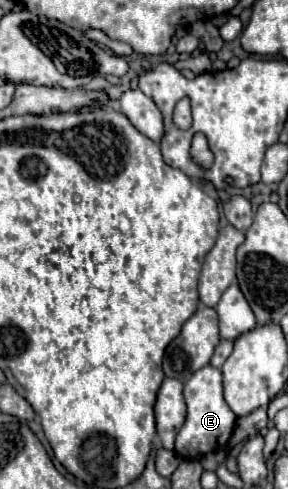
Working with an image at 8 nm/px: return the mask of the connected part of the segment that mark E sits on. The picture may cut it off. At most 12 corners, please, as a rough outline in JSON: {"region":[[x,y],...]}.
{"region":[[206,365],[184,383],[184,459],[222,449],[236,415],[222,371]]}

